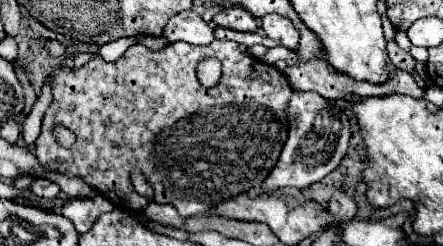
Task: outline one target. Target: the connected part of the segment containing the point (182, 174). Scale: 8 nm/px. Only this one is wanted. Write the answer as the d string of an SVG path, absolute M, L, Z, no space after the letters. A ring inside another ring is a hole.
M215 39L203 47L169 43L161 51L151 51L149 47L135 43L113 63L103 61L99 55L93 57L81 67L79 79L70 78L70 74L75 75L72 71L62 69L51 74L53 103L43 117L41 135L35 141L35 155L43 165L53 165L67 177L83 177L123 211L139 211L149 203L149 199L139 195L131 183L131 171L139 169L155 191L155 203L171 203L183 217L211 213L221 201L251 189L259 191L261 183L275 167L289 135L289 121L285 121L285 117L293 89L287 77L275 65L267 65L241 51L237 41ZM209 57L223 65L221 79L215 87L203 87L197 79L197 65ZM55 123L75 131L77 141L73 147L65 149L55 141L51 135Z

